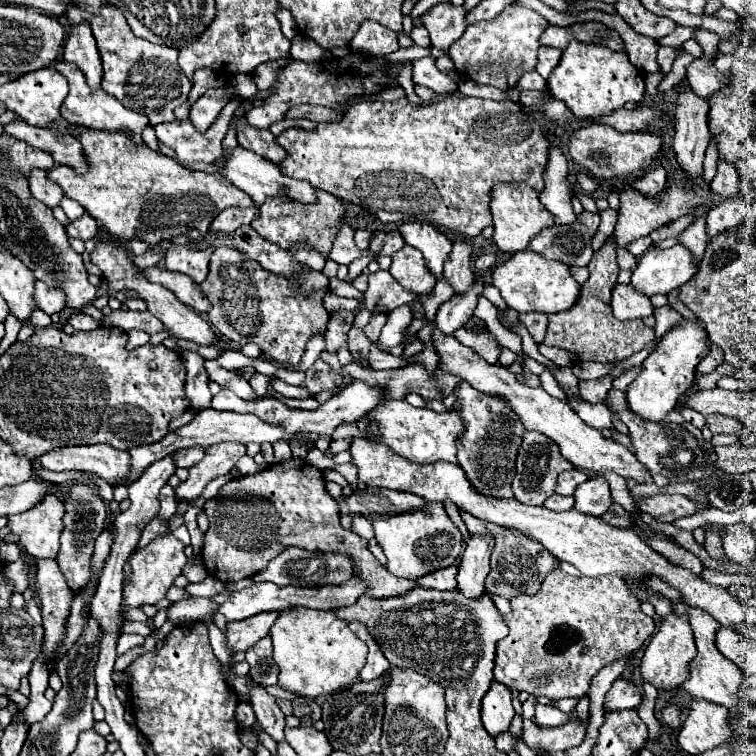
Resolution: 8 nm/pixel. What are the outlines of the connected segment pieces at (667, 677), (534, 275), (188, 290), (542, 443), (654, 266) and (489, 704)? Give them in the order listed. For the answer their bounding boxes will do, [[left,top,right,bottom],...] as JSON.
[[641,614,695,688],[491,250,579,312],[143,266,211,314],[513,432,573,506],[631,244,697,296],[481,682,515,738]]

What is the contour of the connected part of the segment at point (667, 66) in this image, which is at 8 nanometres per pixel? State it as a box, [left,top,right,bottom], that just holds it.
[657,46,675,72]

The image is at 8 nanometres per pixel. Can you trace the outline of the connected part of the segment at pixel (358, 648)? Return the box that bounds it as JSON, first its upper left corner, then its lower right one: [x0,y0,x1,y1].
[271,608,367,698]

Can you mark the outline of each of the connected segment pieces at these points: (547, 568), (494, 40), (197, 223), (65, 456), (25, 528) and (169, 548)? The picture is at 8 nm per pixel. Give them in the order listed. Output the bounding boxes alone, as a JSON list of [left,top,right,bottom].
[[461,512,557,598],[449,4,549,90],[47,126,255,248],[39,444,129,486],[7,494,63,558],[121,534,187,612]]

